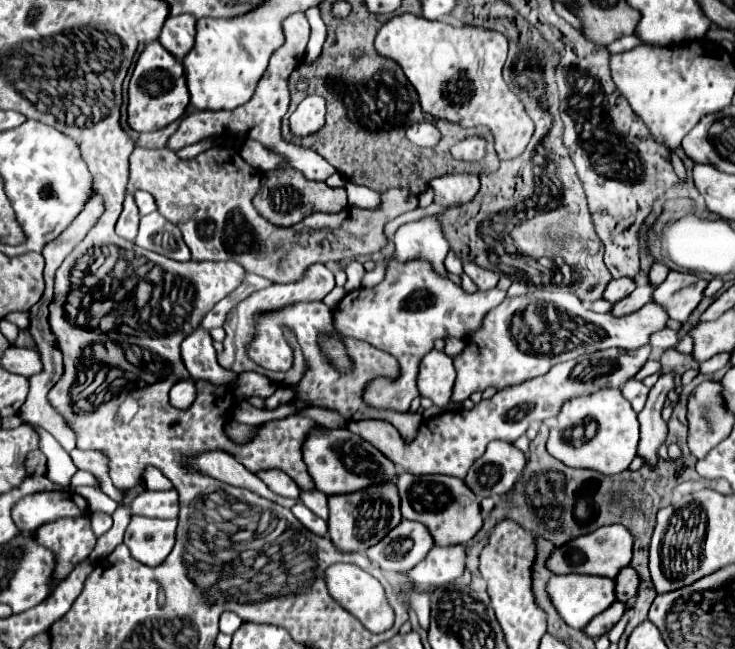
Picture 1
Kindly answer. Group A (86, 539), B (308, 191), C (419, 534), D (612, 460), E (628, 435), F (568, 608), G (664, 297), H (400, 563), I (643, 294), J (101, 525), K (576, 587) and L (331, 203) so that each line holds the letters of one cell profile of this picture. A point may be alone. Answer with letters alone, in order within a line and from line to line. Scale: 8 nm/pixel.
A
B L
C H
D E
F K
G
I
J

